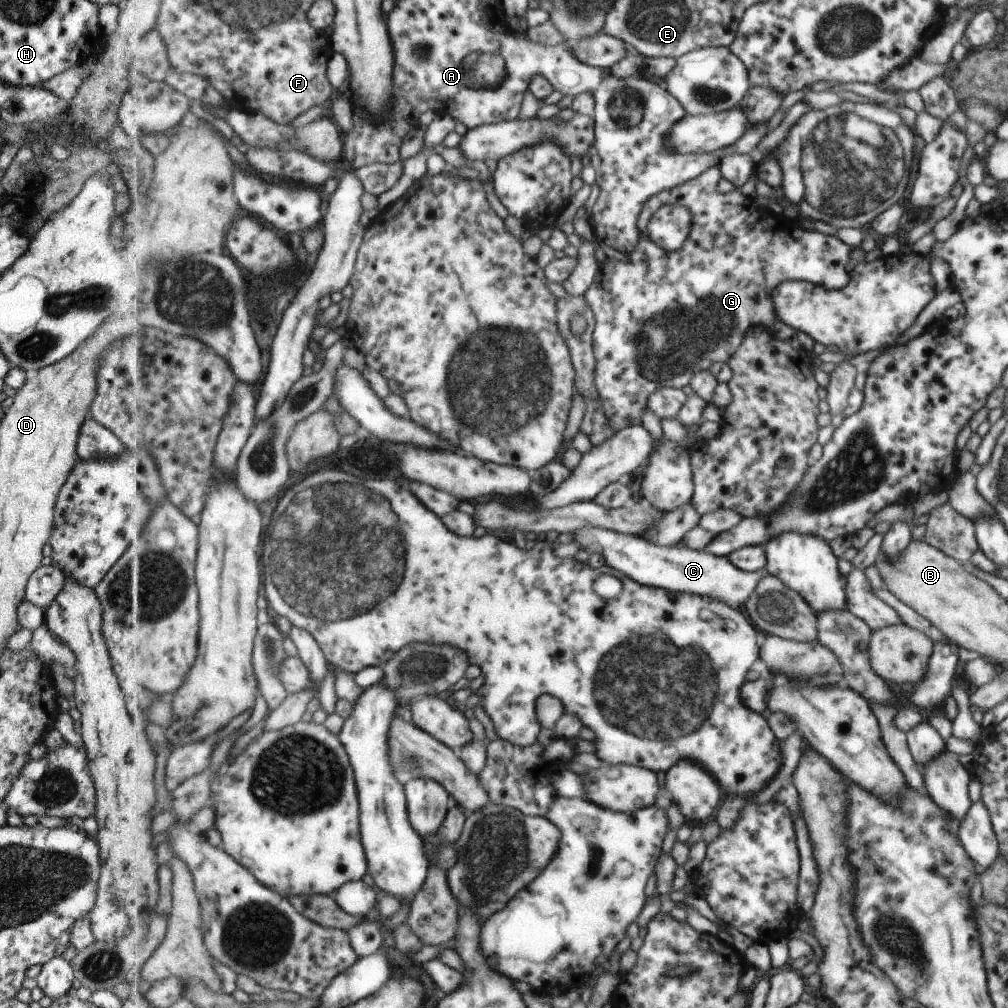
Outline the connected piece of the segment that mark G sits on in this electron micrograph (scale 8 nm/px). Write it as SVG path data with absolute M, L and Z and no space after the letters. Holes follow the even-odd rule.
M713 167L694 180L653 196L638 219L643 238L639 240L635 252L628 254L627 262L609 258L600 264L595 282L584 295L597 320L594 332L595 357L598 361L596 384L609 422L615 430L642 424L650 396L660 387L681 389L691 385L695 374L709 370L715 362L728 364L739 351L749 328L764 325L775 336L795 342L795 328L779 319L773 302L775 290L781 283L797 280L831 290L841 290L849 284L849 276L845 272L851 252L849 246L835 236L797 228L795 216L775 214L758 207L753 198L738 187L731 192L719 192L717 183L721 178L722 170ZM670 203L679 203L693 214L691 234L688 234L685 246L677 252L663 250L647 236L651 218L659 208Z

